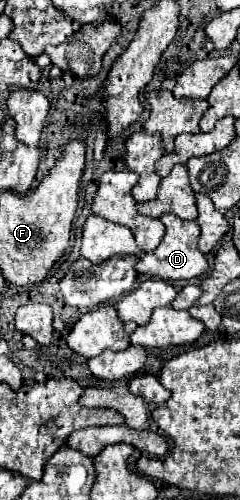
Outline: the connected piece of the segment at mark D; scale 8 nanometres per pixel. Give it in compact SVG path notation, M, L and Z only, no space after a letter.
M163 214L161 220L167 226L167 232L165 232L159 248L153 252L147 252L137 262L137 272L143 276L161 278L161 280L191 280L191 278L203 276L209 270L209 264L207 264L205 254L201 254L201 250L197 248L197 236L201 232L197 228L197 222L181 220L173 214Z

